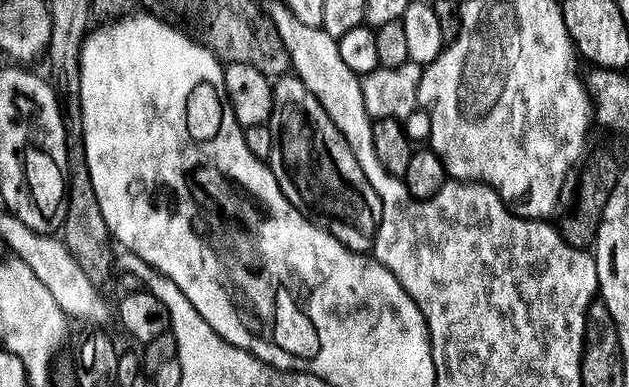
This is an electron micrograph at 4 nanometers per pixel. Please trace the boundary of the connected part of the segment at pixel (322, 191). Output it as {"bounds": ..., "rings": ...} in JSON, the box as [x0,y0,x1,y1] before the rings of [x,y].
{"bounds":[266,77,382,254],"rings":[[[299,77],[275,78],[272,113],[266,123],[274,135],[274,147],[270,147],[266,164],[286,199],[338,243],[354,253],[367,254],[382,219],[382,203],[366,175],[362,175],[362,167],[358,167],[358,159],[354,159],[354,151],[350,151],[342,131]]]}

